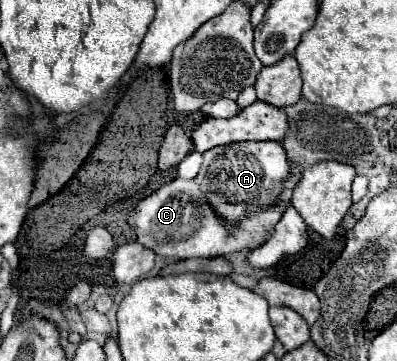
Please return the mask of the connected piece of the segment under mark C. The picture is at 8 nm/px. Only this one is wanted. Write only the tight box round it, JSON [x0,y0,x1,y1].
[130,169,300,259]

